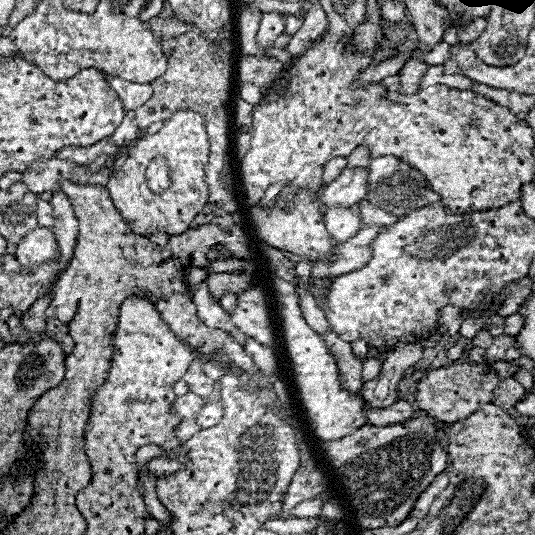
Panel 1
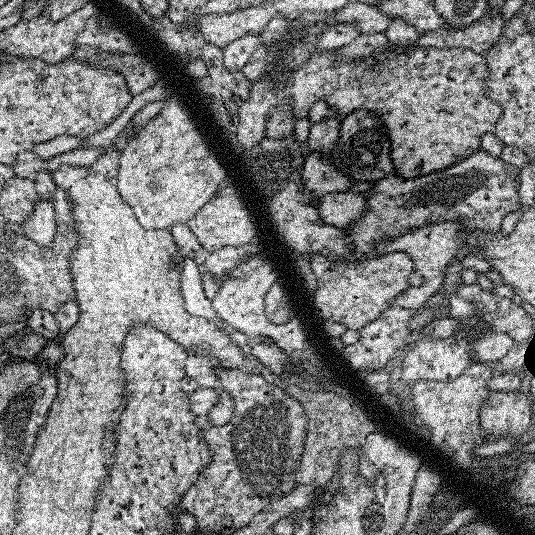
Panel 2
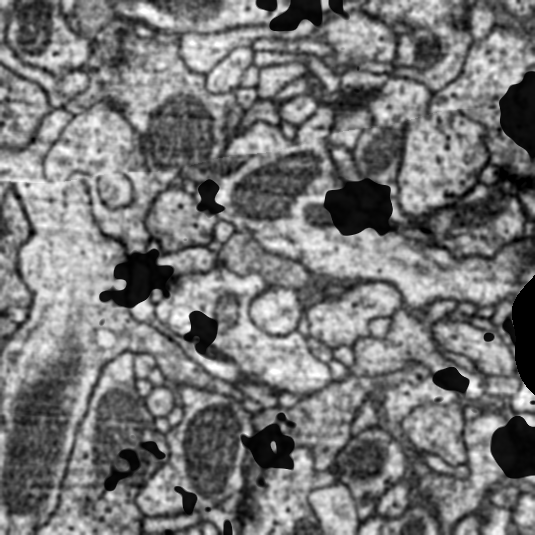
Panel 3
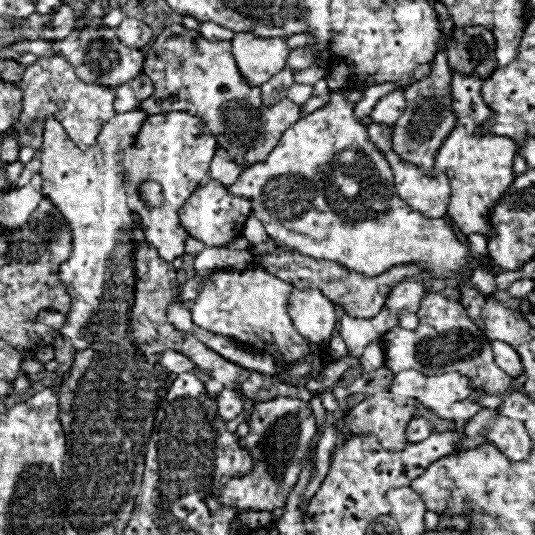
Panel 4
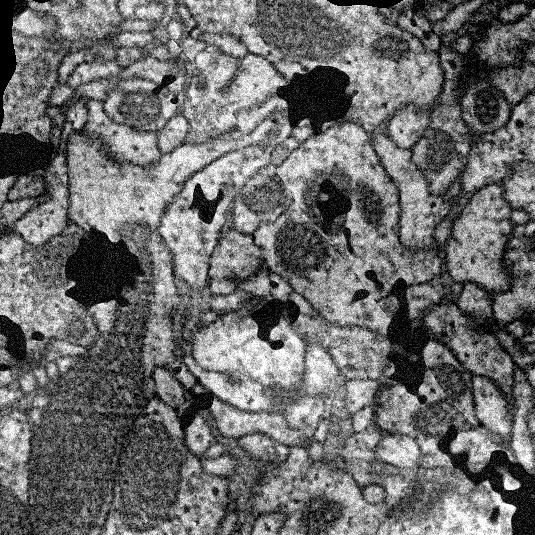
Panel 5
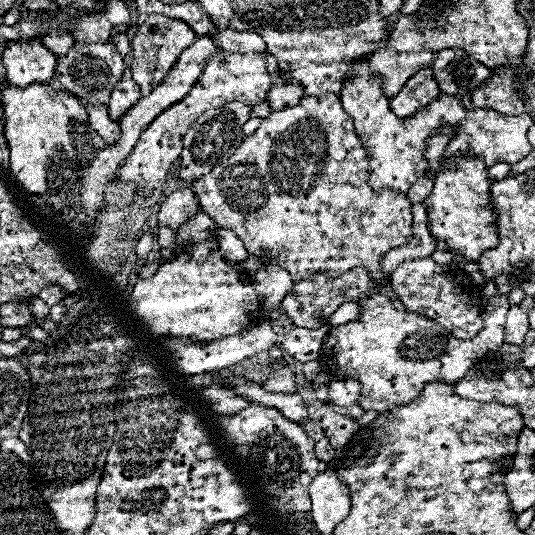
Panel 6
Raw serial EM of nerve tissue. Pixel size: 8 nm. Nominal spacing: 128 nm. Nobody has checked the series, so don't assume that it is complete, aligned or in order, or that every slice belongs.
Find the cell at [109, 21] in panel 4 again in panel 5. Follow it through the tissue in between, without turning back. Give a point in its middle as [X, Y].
[90, 71]

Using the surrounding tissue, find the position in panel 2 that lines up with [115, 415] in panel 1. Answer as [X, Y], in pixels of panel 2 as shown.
[118, 419]

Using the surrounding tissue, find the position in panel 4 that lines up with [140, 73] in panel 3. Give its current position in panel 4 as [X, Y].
[201, 71]

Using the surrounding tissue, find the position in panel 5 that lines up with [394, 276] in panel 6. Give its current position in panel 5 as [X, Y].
[415, 312]

